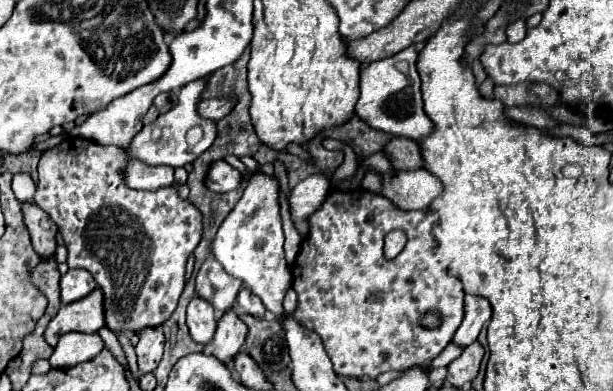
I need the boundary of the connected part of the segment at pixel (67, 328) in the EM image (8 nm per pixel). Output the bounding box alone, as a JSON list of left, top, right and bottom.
[44,288,104,348]

